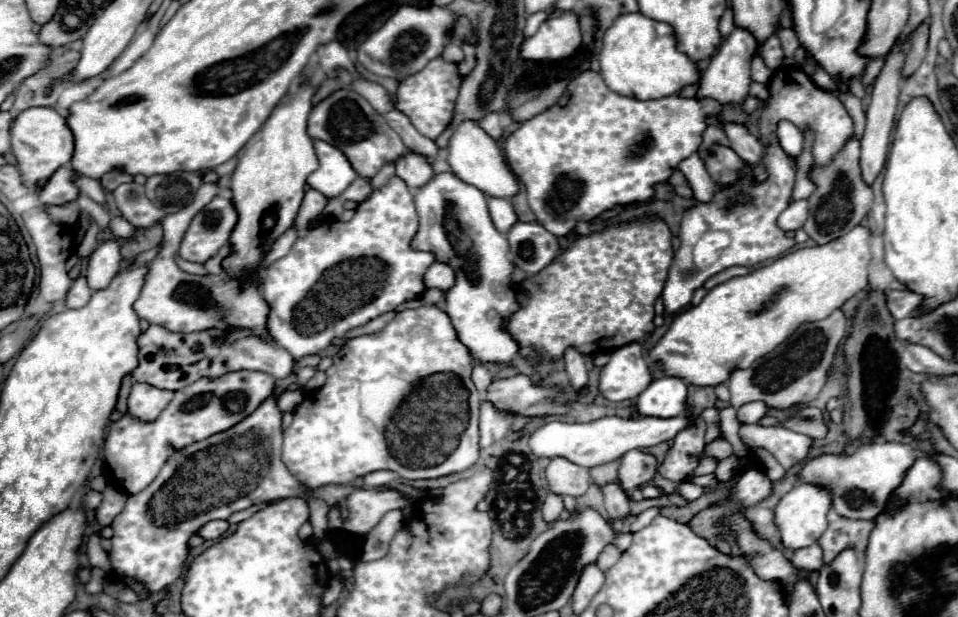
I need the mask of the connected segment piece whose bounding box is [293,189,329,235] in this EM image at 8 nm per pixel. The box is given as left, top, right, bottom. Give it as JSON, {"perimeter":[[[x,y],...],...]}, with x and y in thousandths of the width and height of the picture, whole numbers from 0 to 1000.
{"perimeter":[[[323,306],[323,310],[318,313],[318,323],[316,323],[316,332],[314,332],[312,345],[310,345],[310,355],[308,355],[306,371],[308,371],[312,381],[318,378],[320,368],[323,368],[323,361],[325,361],[327,355],[331,355],[331,352],[337,348],[337,339],[339,339],[341,326],[343,326],[343,323],[341,323],[337,313],[333,313],[333,310],[329,310],[329,306]]]}

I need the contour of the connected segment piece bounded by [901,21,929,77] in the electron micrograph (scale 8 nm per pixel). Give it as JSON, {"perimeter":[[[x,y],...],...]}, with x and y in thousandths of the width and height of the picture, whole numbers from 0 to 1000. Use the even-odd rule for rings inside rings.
{"perimeter":[[[970,34],[961,37],[955,47],[955,57],[951,60],[951,76],[949,76],[949,86],[945,92],[945,109],[941,115],[943,125],[953,122],[957,115],[957,109],[961,105],[961,99],[963,99],[963,92],[968,86],[968,66],[970,66]]]}

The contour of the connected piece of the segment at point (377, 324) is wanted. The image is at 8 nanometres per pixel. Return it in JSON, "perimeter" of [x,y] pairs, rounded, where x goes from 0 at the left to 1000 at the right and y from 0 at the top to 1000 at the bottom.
{"perimeter":[[[408,504],[408,507],[400,507],[400,511],[396,511],[394,517],[385,520],[383,527],[366,533],[366,536],[360,543],[360,549],[368,549],[368,546],[375,546],[375,543],[385,543],[385,540],[394,540],[394,536],[398,536],[398,533],[400,533],[400,530],[402,530],[410,514],[412,514],[410,504]]]}

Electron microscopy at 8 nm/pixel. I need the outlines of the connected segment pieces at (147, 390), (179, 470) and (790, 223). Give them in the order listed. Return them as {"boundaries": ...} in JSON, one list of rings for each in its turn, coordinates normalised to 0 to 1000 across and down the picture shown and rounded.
{"boundaries":[[[[139,621],[135,640],[135,669],[147,682],[160,682],[181,647],[181,634],[158,627],[156,621]]],[[[281,643],[245,692],[181,734],[174,744],[174,750],[170,754],[170,760],[166,763],[164,776],[147,799],[135,802],[130,825],[116,848],[118,870],[116,870],[114,909],[118,916],[120,938],[126,948],[130,948],[128,938],[141,938],[141,942],[149,945],[156,961],[172,958],[191,932],[193,909],[197,903],[197,874],[208,861],[208,854],[212,854],[214,848],[218,848],[222,841],[239,841],[243,831],[254,828],[272,812],[289,812],[289,809],[297,809],[297,806],[318,806],[323,815],[323,825],[325,825],[325,851],[329,857],[327,870],[331,880],[337,877],[341,867],[341,857],[343,857],[343,844],[341,844],[343,818],[335,809],[325,806],[312,786],[312,780],[302,767],[302,760],[293,747],[293,715],[295,715],[293,669],[289,663],[287,643]]],[[[840,323],[826,326],[824,335],[813,348],[811,365],[817,374],[830,374],[830,371],[836,371],[838,368],[840,355],[842,355],[842,326]]]]}

